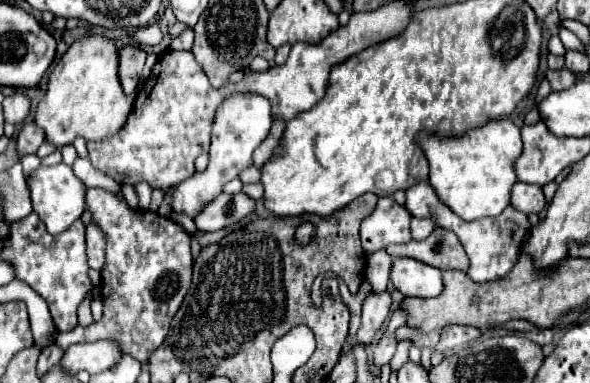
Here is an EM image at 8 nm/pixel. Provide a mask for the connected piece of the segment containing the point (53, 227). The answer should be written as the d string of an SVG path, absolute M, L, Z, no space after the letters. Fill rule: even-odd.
M67 164L39 166L31 174L27 174L25 180L27 180L27 188L29 188L33 210L45 222L49 234L53 234L53 236L61 234L75 220L81 218L81 214L85 210L85 190L87 190L87 186L73 174L71 166L67 166Z

